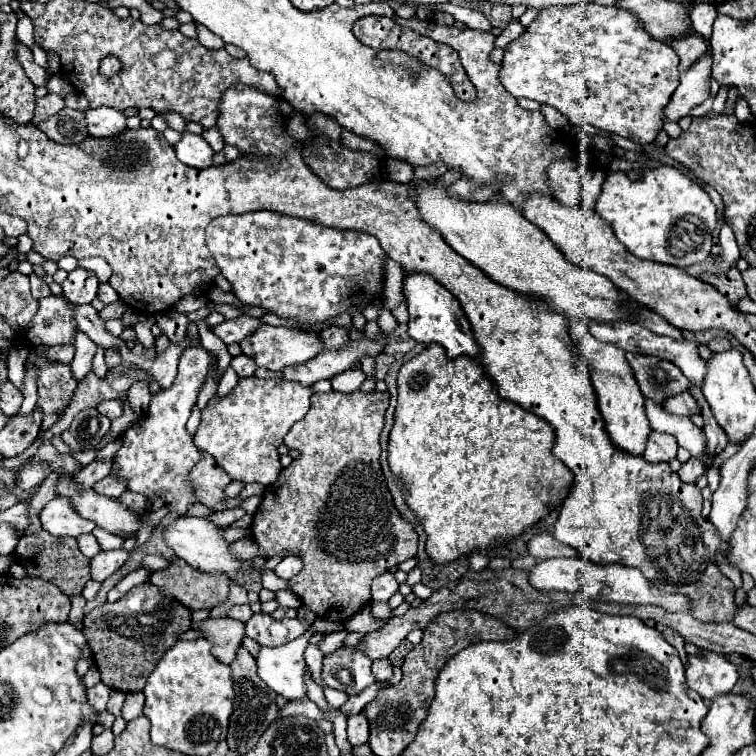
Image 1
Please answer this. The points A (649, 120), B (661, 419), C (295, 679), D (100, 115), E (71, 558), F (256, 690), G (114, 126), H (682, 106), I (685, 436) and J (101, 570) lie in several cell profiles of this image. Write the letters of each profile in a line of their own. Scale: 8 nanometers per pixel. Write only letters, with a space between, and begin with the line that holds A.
A
B I
C
D G
E
F
H
J

